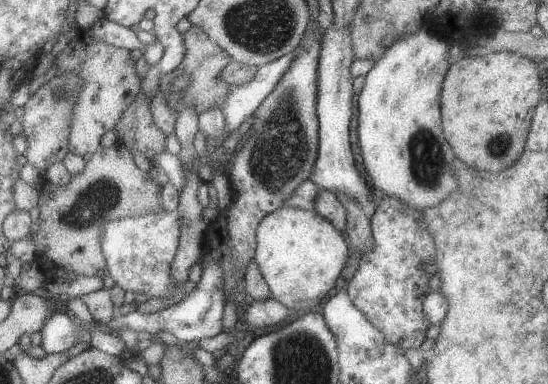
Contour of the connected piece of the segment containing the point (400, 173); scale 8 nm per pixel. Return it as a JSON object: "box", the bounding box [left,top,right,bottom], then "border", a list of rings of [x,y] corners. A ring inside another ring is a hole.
{"box":[357,24,457,210],"border":[[[423,24],[415,33],[406,33],[396,39],[376,59],[373,69],[365,74],[365,83],[357,96],[357,133],[361,158],[369,180],[369,186],[379,189],[384,195],[396,197],[414,210],[439,205],[457,189],[453,177],[455,155],[442,134],[440,118],[440,93],[446,71],[450,66],[450,46],[437,38],[430,26]]]}

